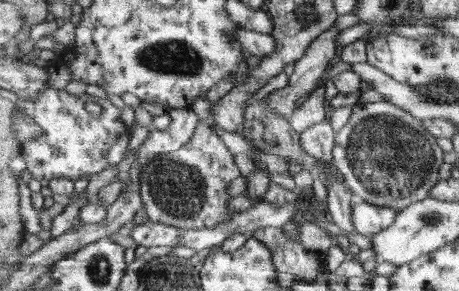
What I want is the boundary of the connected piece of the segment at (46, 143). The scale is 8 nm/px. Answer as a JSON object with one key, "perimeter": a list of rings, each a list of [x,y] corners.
{"perimeter":[[[50,85],[44,95],[32,102],[17,99],[17,108],[34,117],[42,128],[40,138],[20,146],[33,178],[40,181],[66,177],[76,182],[82,176],[82,180],[84,177],[89,180],[92,174],[108,170],[124,160],[130,146],[129,118],[110,100],[98,98],[94,98],[93,102],[102,106],[103,110],[100,115],[94,116],[86,110],[89,99],[86,93],[74,96],[64,90],[54,90]]]}

